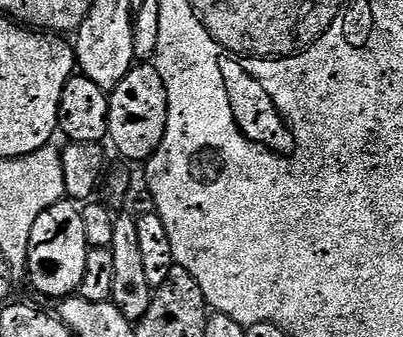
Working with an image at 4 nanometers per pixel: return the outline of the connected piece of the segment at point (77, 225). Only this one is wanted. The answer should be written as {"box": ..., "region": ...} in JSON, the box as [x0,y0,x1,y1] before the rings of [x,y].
{"box":[26,200,87,300],"region":[[[63,200],[52,204],[52,208],[40,212],[40,220],[36,220],[30,233],[26,274],[31,288],[53,300],[77,295],[84,280],[87,253],[84,216],[79,203]]]}

